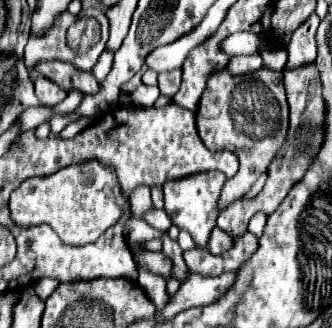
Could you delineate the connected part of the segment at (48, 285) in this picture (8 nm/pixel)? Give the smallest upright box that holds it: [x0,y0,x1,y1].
[34,278,58,300]

